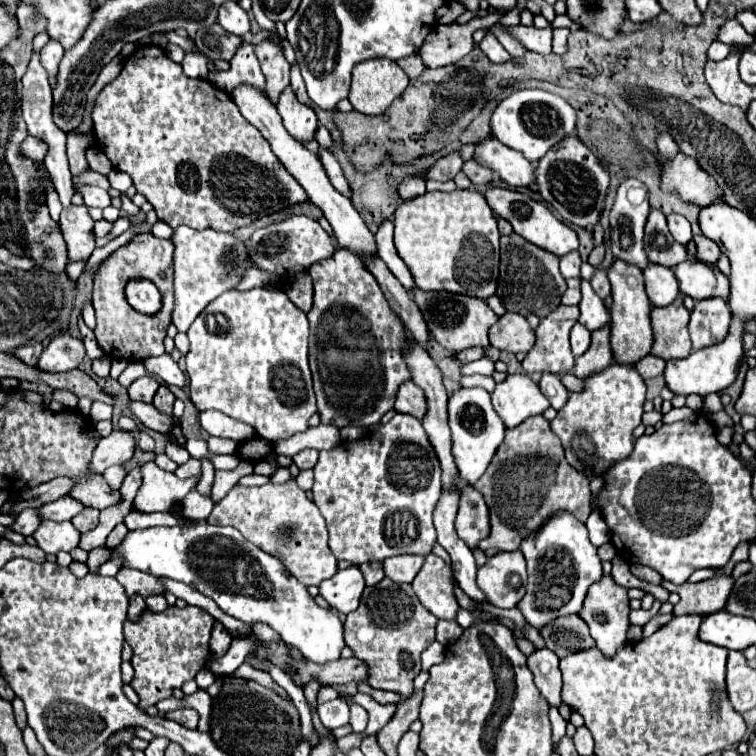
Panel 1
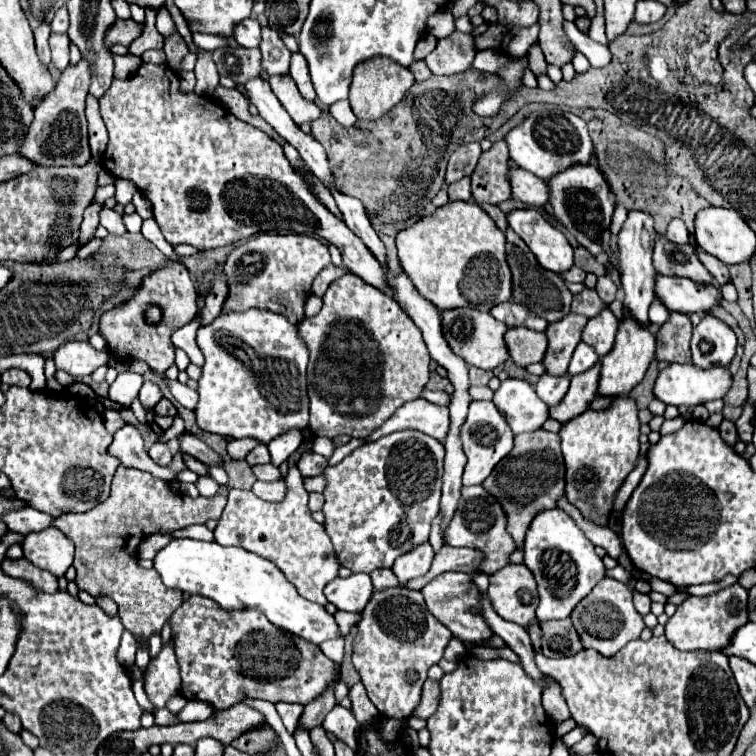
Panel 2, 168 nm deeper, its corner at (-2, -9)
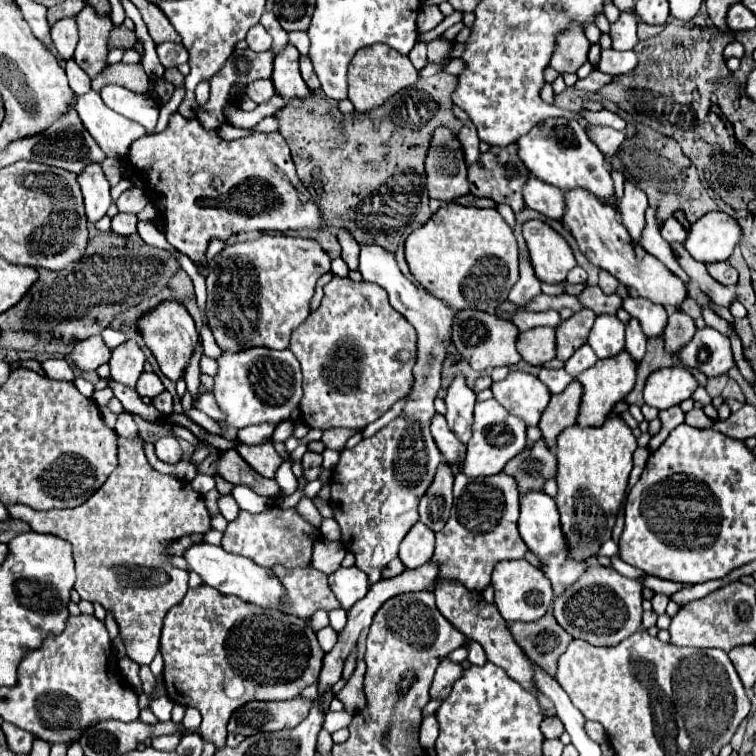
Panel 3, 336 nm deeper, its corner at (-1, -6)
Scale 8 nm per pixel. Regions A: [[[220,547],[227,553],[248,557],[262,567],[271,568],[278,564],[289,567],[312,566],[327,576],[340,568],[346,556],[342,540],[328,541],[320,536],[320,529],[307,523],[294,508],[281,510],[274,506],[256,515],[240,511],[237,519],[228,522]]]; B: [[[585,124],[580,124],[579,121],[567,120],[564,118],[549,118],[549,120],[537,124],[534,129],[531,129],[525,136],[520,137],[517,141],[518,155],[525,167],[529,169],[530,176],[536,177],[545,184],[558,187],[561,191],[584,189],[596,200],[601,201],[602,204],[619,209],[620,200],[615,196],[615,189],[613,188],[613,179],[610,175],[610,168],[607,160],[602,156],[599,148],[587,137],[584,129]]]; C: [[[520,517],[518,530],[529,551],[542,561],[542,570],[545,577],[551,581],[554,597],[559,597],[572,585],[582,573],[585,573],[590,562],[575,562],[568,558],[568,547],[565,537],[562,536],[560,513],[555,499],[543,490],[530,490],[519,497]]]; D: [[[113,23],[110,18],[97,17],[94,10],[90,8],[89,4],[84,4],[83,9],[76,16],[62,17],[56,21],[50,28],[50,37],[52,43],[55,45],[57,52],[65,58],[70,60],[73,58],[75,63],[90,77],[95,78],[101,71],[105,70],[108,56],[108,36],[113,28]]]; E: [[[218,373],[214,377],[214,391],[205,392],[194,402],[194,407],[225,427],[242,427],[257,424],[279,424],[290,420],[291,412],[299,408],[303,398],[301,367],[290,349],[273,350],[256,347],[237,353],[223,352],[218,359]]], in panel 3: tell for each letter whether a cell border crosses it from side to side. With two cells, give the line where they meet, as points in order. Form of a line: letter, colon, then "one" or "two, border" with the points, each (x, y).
A: two, border (320, 536), (312, 543), (309, 558), (311, 565)
B: one
C: one
D: two, border (76, 16), (78, 41), (72, 57)
E: two, border (212, 392), (214, 399), (226, 418), (223, 423)

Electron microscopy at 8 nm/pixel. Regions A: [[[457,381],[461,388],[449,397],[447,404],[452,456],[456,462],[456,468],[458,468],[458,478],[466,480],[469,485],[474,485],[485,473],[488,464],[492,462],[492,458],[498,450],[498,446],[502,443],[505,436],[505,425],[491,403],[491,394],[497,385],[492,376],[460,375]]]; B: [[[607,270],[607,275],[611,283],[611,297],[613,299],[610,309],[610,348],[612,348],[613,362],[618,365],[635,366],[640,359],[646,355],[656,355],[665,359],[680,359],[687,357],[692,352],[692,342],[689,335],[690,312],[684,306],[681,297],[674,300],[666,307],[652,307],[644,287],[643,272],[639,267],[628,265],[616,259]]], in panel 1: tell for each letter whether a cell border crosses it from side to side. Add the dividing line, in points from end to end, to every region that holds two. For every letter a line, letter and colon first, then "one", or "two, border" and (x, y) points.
A: two, border (461, 388), (479, 386), (490, 394)
B: two, border (652, 307), (650, 309), (650, 326), (653, 337), (651, 353)

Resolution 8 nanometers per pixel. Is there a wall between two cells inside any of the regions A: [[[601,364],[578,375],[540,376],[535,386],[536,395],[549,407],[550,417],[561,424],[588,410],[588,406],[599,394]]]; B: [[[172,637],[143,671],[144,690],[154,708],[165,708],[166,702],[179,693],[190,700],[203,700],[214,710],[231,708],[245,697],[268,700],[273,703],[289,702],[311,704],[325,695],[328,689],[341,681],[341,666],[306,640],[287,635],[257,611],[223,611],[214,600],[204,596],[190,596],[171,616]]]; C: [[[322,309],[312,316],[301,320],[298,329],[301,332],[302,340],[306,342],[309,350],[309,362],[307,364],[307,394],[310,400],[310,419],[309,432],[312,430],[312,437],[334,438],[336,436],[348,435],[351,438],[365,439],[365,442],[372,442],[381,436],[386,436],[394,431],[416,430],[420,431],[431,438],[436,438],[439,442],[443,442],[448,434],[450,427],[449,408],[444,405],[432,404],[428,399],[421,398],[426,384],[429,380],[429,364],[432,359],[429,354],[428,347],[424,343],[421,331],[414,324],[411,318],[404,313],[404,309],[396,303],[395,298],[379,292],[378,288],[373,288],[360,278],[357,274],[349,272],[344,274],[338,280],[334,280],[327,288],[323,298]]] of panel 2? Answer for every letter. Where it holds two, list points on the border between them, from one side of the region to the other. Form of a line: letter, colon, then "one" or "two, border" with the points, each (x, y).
A: two, border (570, 376), (567, 392), (556, 406), (549, 409)
B: two, border (172, 636), (175, 658), (181, 678), (180, 693)
C: two, border (420, 397), (406, 401), (369, 436), (364, 438)

